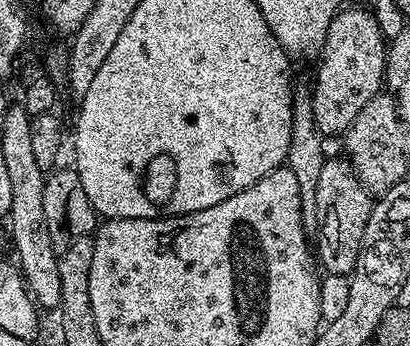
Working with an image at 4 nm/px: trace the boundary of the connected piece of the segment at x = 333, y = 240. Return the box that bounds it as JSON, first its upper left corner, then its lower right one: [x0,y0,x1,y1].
[314,157,374,276]

